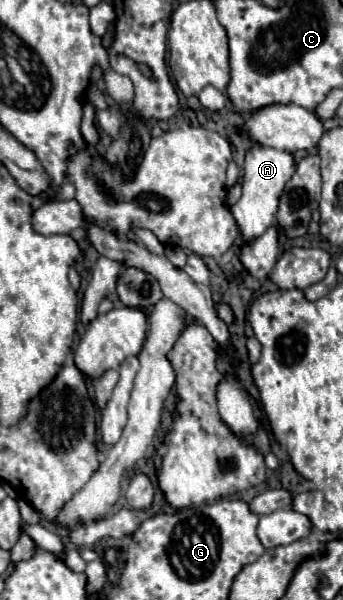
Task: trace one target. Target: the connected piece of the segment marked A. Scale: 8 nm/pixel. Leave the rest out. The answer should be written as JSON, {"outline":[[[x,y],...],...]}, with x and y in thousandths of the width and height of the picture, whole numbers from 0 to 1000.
{"outline":[[[735,232],[735,243],[717,255],[711,265],[711,295],[706,295],[706,328],[700,335],[671,345],[706,395],[741,398],[752,392],[764,392],[787,375],[805,372],[805,355],[810,355],[810,338],[816,338],[816,325],[828,318],[828,308],[845,302],[845,295],[863,285],[863,265],[857,258],[837,252],[793,248],[799,245],[770,245],[770,242],[746,242]]]}

